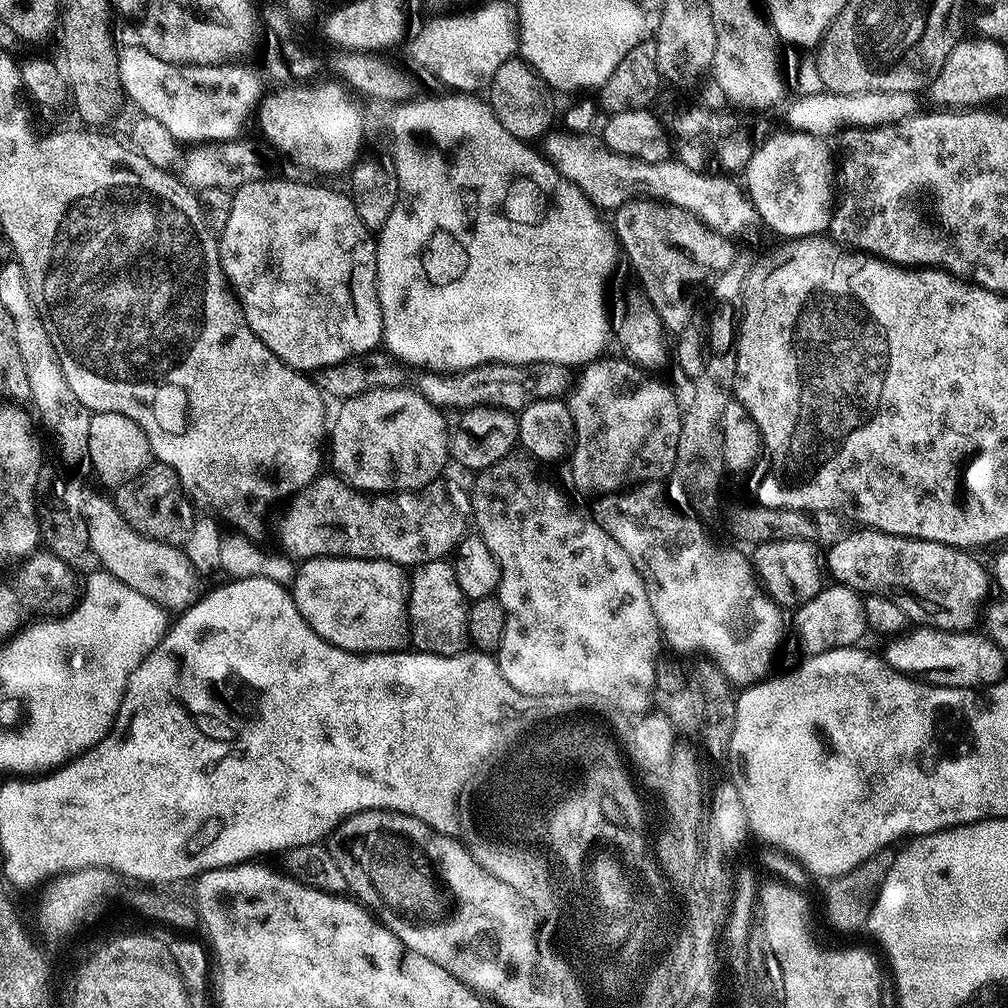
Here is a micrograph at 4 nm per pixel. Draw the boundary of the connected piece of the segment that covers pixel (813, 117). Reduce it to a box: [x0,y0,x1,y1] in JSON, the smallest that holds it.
[786,90,917,138]

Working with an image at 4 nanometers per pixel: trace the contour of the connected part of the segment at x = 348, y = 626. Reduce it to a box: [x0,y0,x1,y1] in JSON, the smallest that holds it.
[290,556,409,654]

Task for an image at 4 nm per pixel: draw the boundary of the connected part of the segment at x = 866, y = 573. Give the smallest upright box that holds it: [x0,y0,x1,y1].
[826,531,990,632]

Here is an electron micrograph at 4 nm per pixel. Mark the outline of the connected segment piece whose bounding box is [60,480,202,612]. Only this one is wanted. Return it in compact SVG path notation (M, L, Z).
M74 480L67 484L60 499L68 510L87 523L89 549L100 560L99 565L159 609L181 612L192 607L200 598L202 589L198 580L200 574L190 562L187 551L179 545L160 543L138 534L122 518L109 497L105 496L99 506L94 507L97 492L94 486Z

